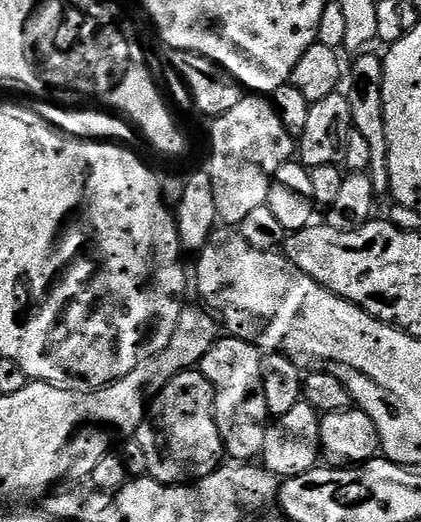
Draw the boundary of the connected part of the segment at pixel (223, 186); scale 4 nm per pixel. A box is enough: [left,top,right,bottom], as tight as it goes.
[206,95,294,227]

